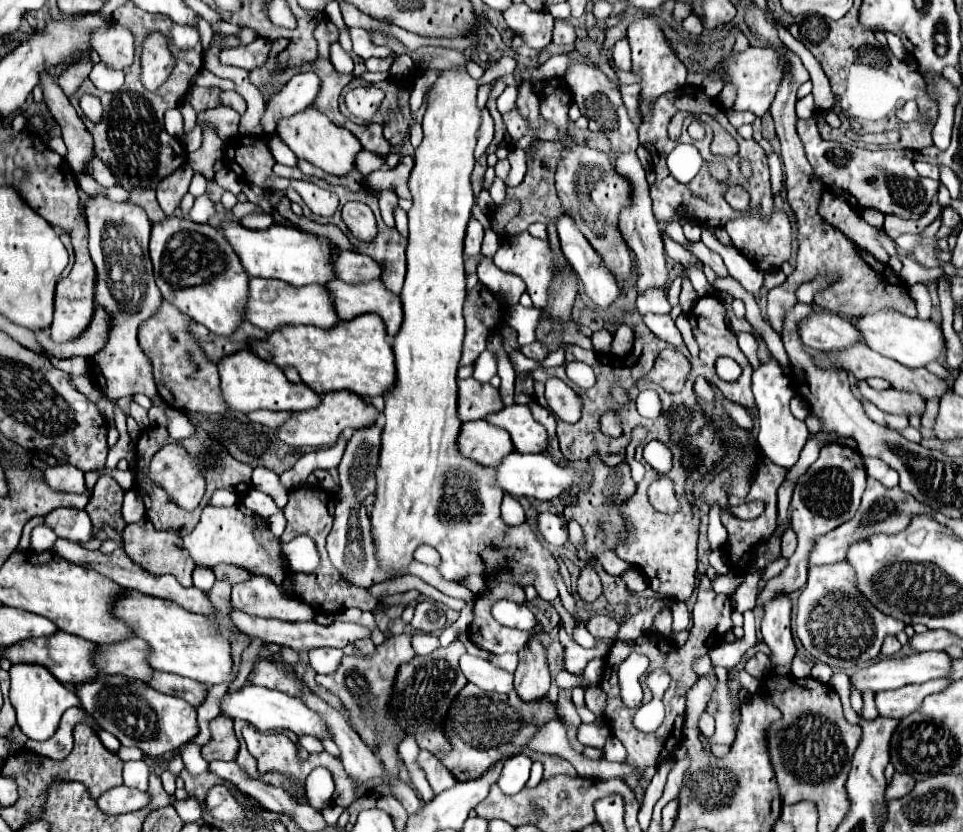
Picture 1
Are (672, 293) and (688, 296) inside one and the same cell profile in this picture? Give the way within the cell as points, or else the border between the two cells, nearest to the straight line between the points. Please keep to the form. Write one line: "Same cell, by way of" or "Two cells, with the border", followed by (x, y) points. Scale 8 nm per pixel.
Two cells, with the border (679, 305), (679, 296), (682, 290), (683, 280), (688, 279)

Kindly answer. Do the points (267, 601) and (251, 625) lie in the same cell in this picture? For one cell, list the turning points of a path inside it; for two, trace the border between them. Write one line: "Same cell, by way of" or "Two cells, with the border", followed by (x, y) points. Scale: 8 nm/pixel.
Two cells, with the border (232, 607), (240, 611), (246, 611), (250, 615), (268, 619), (279, 619), (280, 621), (297, 623), (314, 620)

